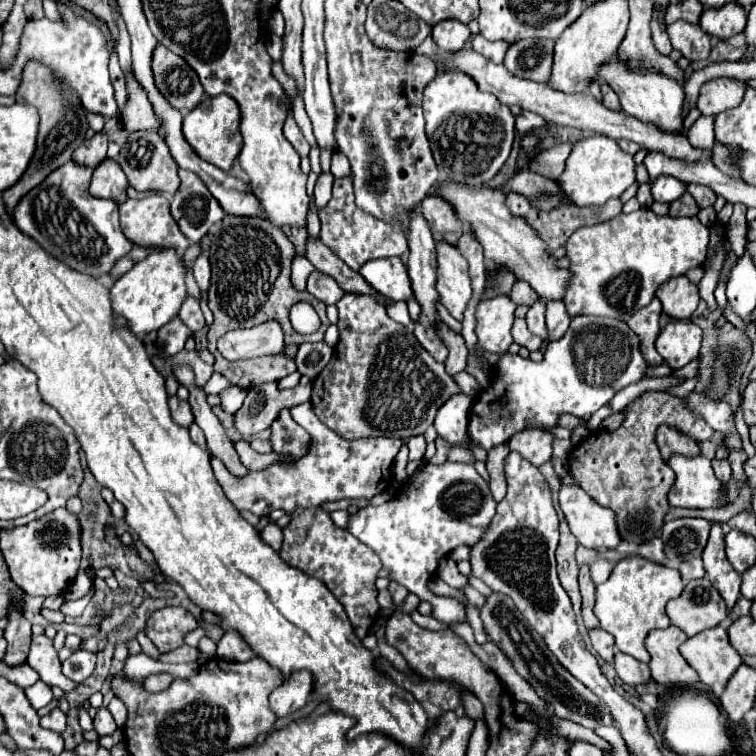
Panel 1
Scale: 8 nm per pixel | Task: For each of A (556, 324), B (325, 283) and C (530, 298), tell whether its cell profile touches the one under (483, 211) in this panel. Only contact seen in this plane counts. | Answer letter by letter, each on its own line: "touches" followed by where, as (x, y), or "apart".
A: touches (553, 299)
B: apart
C: touches (530, 286)

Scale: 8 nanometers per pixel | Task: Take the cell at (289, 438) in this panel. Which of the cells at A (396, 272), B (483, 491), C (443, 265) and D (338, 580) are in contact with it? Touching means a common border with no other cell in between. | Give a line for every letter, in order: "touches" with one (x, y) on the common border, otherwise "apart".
A: apart
B: apart
C: apart
D: touches (305, 431)

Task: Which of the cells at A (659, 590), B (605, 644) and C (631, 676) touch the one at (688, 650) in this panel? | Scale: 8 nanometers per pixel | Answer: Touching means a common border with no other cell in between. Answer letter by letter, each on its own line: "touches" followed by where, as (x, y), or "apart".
A: apart
B: apart
C: apart

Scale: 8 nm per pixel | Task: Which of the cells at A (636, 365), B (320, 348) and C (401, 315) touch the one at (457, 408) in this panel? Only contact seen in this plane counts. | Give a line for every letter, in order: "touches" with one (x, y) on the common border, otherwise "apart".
A: touches (468, 422)
B: apart
C: apart

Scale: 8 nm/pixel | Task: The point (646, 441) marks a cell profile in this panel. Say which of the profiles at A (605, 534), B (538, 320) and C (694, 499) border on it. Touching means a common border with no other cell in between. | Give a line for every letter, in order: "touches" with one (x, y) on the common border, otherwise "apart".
A: touches (605, 506)
B: apart
C: touches (673, 483)

